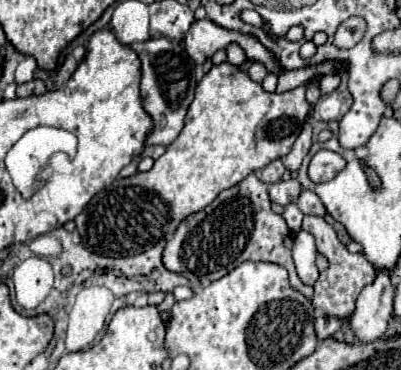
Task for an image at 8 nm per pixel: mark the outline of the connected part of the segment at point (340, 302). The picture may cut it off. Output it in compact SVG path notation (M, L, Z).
M305 216L303 218L303 230L307 230L313 238L315 238L315 244L317 244L317 252L321 252L329 266L327 270L323 270L319 274L319 280L315 282L315 294L313 294L313 306L315 308L321 308L325 312L325 316L333 316L337 320L349 320L355 312L355 302L357 302L357 296L361 294L361 290L369 284L373 284L377 272L371 264L367 264L365 256L363 254L351 254L337 238L333 226L329 226L323 218L319 216Z

